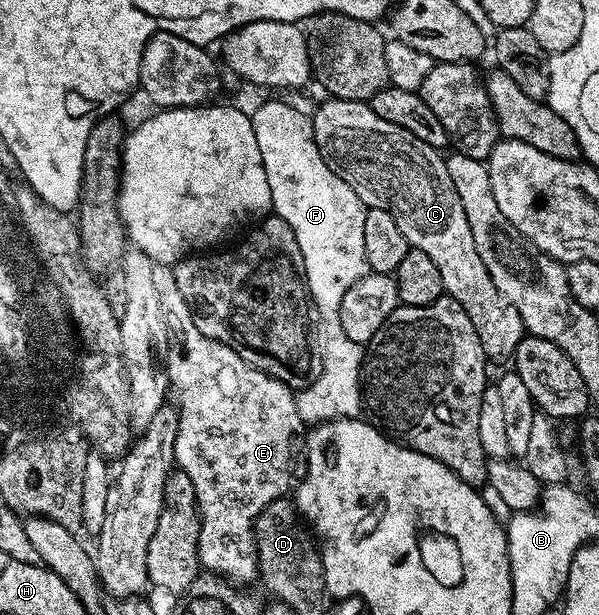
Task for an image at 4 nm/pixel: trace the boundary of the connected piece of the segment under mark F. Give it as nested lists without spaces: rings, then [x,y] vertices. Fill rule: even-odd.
[[[267,100],[256,112],[250,113],[253,122],[253,134],[257,134],[257,147],[261,150],[261,162],[265,162],[265,178],[269,178],[271,206],[274,215],[279,216],[289,226],[293,226],[293,234],[297,234],[297,246],[303,259],[303,275],[307,281],[307,291],[314,311],[323,319],[323,328],[327,331],[327,341],[322,341],[323,365],[317,382],[307,388],[295,392],[297,414],[304,425],[323,424],[326,420],[350,420],[360,415],[364,407],[361,391],[361,373],[363,370],[364,345],[353,342],[345,334],[339,321],[341,298],[345,290],[353,286],[361,277],[368,275],[369,269],[365,258],[365,214],[367,208],[353,194],[349,185],[335,173],[321,158],[321,150],[317,150],[317,142],[313,138],[311,116],[301,109],[286,104],[283,100]]]

